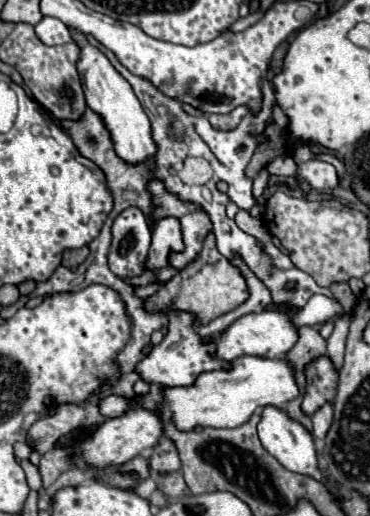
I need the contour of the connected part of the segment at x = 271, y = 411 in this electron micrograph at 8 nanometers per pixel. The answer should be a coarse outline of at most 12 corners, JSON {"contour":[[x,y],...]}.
{"contour":[[265,407],[259,439],[285,469],[319,471],[311,433],[283,409]]}

